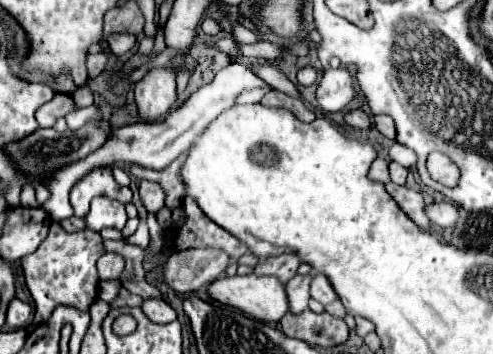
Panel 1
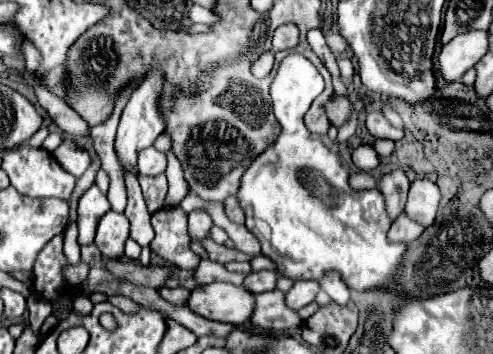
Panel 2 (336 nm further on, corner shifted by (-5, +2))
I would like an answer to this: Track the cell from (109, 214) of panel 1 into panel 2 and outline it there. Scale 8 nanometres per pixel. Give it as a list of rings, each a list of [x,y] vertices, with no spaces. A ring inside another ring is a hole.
[[[106,212],[98,224],[94,244],[102,258],[118,260],[124,256],[124,242],[128,240],[128,218],[118,212]]]

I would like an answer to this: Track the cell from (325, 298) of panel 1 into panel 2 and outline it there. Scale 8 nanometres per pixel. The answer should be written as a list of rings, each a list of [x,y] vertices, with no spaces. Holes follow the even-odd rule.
[[[296,280],[292,288],[284,294],[284,302],[292,310],[300,310],[302,306],[314,302],[320,286],[314,280]]]

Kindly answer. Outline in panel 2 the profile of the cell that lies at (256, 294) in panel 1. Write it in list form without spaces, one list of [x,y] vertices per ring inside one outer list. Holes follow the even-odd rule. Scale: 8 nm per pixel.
[[[212,282],[196,286],[188,298],[188,306],[192,312],[208,320],[242,326],[250,320],[250,312],[254,310],[254,296],[244,286]]]

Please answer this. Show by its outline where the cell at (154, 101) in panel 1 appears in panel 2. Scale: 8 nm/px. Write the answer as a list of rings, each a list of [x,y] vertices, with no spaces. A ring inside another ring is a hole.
[[[146,148],[146,152],[138,156],[138,168],[144,176],[158,176],[166,170],[166,154],[160,154],[154,148]]]

